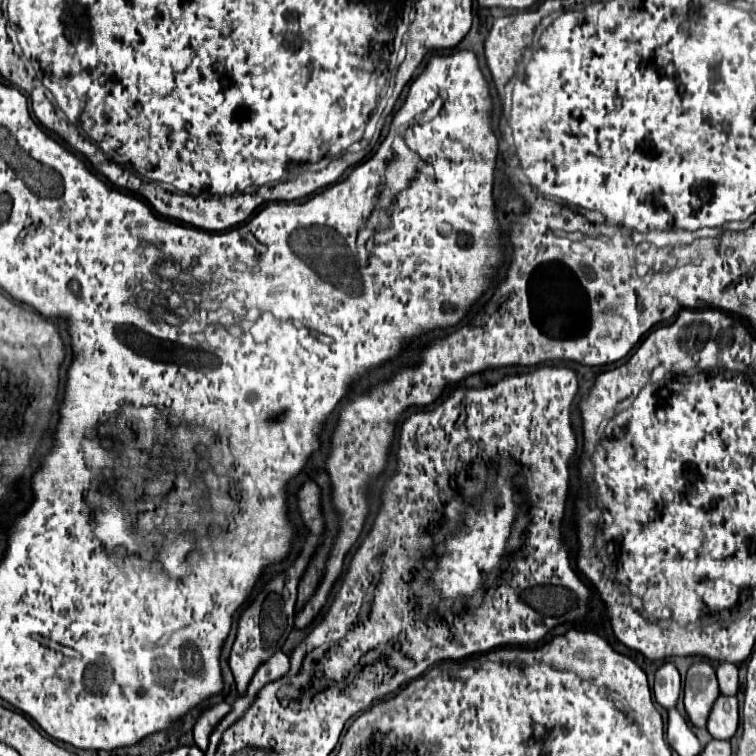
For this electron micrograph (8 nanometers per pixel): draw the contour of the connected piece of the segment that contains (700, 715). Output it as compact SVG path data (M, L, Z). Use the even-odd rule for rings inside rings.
M697 661L689 667L685 679L685 711L695 727L705 727L711 705L717 701L715 669L707 661Z

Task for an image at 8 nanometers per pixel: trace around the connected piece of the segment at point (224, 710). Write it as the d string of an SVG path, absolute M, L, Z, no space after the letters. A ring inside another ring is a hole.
M217 703L213 705L211 709L207 709L195 723L195 729L193 729L193 735L195 735L195 743L199 749L203 749L203 753L207 751L207 745L209 745L209 735L211 735L211 729L215 729L215 725L231 711L231 705L227 703Z

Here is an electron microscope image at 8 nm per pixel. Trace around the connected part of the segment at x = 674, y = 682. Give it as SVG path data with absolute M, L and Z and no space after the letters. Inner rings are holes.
M665 663L661 669L657 669L653 695L655 701L665 709L673 709L677 705L681 695L681 679L673 663Z

